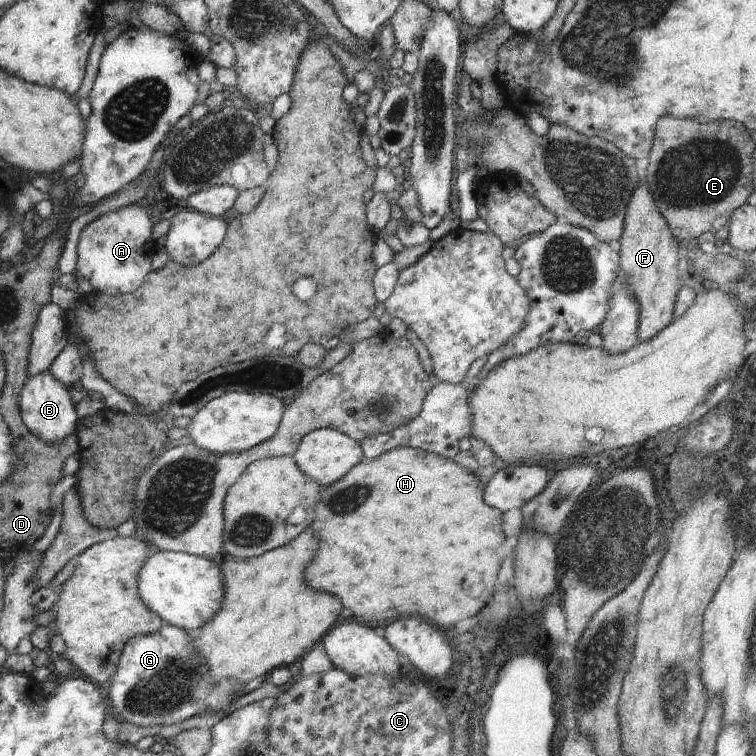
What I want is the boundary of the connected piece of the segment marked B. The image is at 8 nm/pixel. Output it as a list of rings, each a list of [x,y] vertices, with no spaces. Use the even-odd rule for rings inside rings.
[[[43,373],[28,377],[21,388],[19,407],[22,420],[27,429],[46,444],[54,444],[77,432],[80,418],[73,403],[74,393],[66,388],[52,373]]]

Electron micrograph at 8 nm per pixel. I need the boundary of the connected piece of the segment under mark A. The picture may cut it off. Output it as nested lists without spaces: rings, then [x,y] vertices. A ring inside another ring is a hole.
[[[135,204],[97,216],[82,230],[77,242],[77,271],[96,292],[118,296],[134,292],[151,271],[152,256],[159,244],[152,239],[154,223],[144,208]]]

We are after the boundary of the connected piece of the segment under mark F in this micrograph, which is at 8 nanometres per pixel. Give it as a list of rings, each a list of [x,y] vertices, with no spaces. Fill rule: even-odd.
[[[642,174],[641,177],[626,209],[624,234],[619,238],[621,247],[618,254],[619,277],[634,293],[639,304],[638,338],[639,342],[644,342],[674,321],[675,302],[682,284],[677,267],[681,257],[678,241],[657,209]]]

